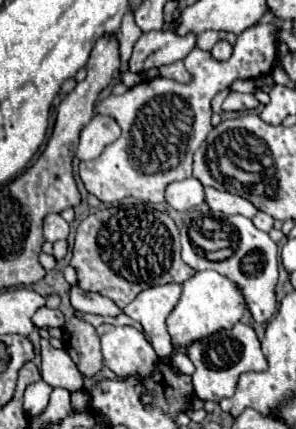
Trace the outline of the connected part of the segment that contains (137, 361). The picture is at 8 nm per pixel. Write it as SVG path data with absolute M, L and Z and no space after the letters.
M102 324L96 328L102 340L102 356L104 356L104 366L110 366L110 370L118 376L136 376L136 372L140 372L140 376L148 376L148 372L152 372L152 368L156 368L156 352L154 348L148 344L148 340L144 338L142 332L138 332L132 326L110 326L110 324Z

